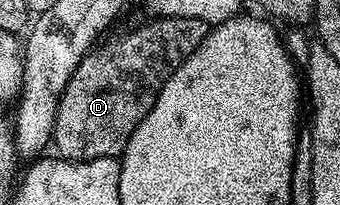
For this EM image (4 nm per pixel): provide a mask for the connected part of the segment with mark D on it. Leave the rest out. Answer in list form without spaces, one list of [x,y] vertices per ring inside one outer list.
[[[156,17],[151,21],[155,22],[147,22],[144,26],[121,35],[116,42],[104,41],[96,45],[91,53],[86,54],[77,64],[77,68],[69,76],[69,82],[65,84],[63,94],[59,97],[59,107],[55,116],[53,150],[58,157],[66,158],[69,162],[119,158],[137,124],[141,124],[149,108],[153,108],[165,80],[169,80],[171,73],[198,48],[209,29],[208,23],[196,18]]]

